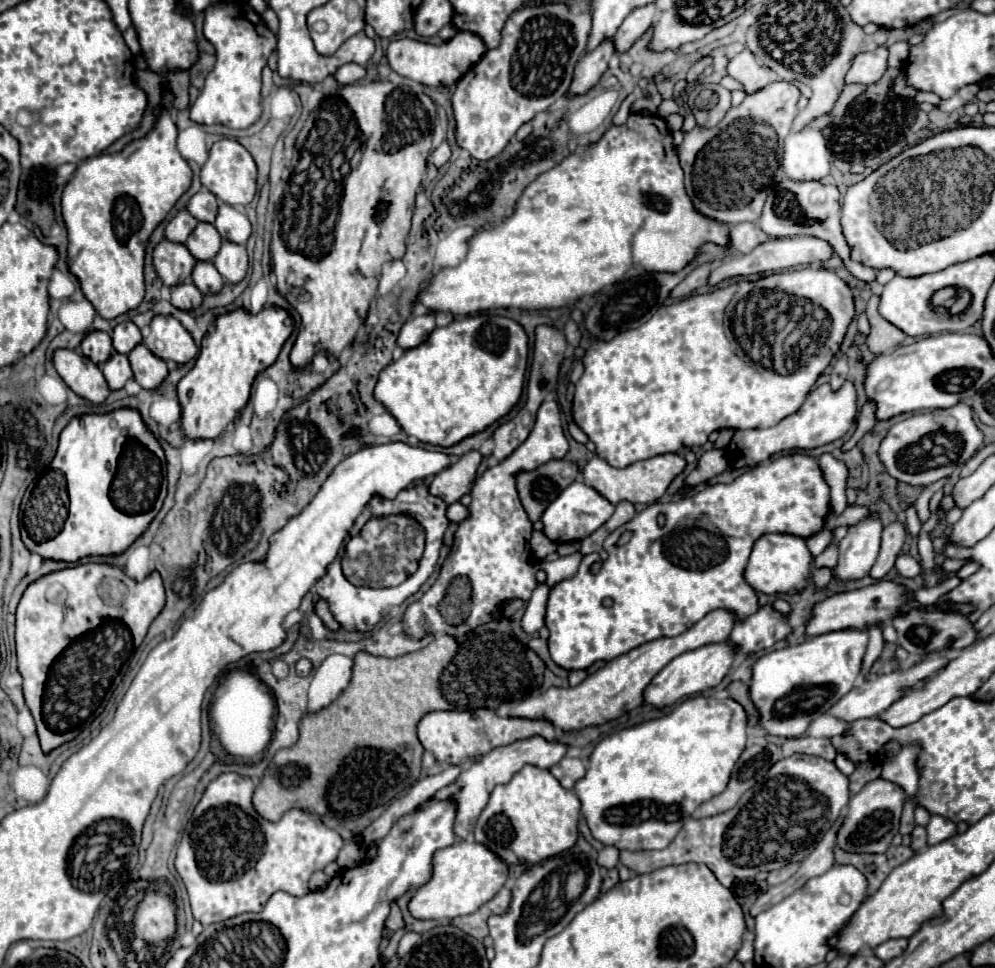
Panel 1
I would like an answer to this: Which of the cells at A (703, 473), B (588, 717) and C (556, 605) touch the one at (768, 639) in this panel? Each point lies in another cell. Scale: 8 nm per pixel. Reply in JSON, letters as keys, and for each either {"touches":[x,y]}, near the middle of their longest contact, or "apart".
{"A":"apart","B":{"touches":[732,629]},"C":{"touches":[749,614]}}

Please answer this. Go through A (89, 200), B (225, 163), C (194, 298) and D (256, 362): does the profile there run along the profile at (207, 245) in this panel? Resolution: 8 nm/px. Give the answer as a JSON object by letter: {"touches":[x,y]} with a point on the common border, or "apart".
{"A":"apart","B":"apart","C":"apart","D":"apart"}

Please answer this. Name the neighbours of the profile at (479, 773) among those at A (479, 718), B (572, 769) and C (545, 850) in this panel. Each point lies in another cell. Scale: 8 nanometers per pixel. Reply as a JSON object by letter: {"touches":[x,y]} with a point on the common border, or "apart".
{"A":{"touches":[510,743]},"B":{"touches":[559,761]},"C":{"touches":[502,784]}}

